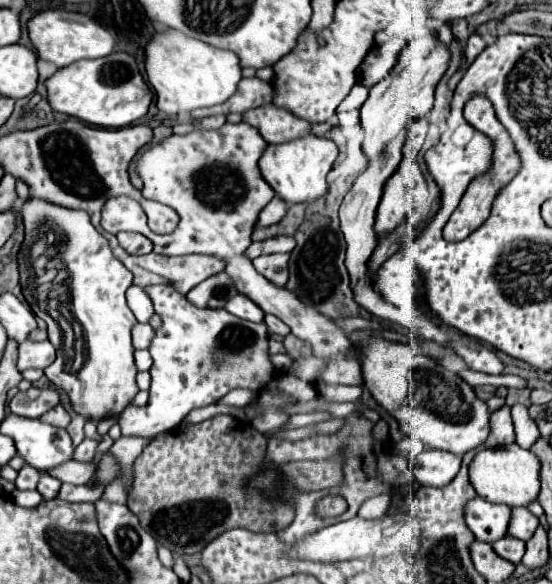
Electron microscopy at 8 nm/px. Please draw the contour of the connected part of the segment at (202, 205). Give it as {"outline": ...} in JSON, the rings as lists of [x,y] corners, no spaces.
{"outline":[[[239,122],[239,124],[223,124],[219,130],[193,130],[185,136],[169,136],[163,142],[151,146],[149,150],[145,150],[139,160],[137,160],[137,174],[141,176],[141,180],[145,182],[143,186],[143,194],[149,200],[157,200],[163,202],[167,206],[171,206],[177,214],[179,214],[179,228],[175,228],[171,234],[159,236],[155,232],[151,232],[151,228],[147,226],[147,216],[141,210],[141,206],[125,196],[119,198],[109,198],[105,208],[103,208],[103,220],[101,226],[111,232],[117,234],[121,230],[127,232],[139,232],[143,236],[147,236],[153,242],[153,252],[157,254],[165,254],[165,256],[177,256],[177,254],[209,254],[209,256],[217,256],[225,262],[225,274],[229,274],[229,278],[233,280],[235,288],[239,294],[245,294],[249,300],[253,300],[265,314],[273,314],[277,318],[289,318],[289,328],[291,334],[295,334],[297,338],[309,342],[313,346],[313,354],[315,356],[327,356],[331,358],[331,362],[327,364],[327,368],[321,374],[321,380],[327,384],[361,384],[361,364],[357,358],[358,349],[354,345],[350,349],[352,356],[345,356],[345,350],[351,346],[347,340],[347,334],[343,334],[329,318],[325,318],[323,314],[319,314],[315,308],[303,304],[293,292],[287,292],[285,288],[275,286],[273,282],[265,280],[261,274],[255,272],[251,260],[245,256],[245,250],[251,244],[251,232],[253,226],[257,222],[259,212],[263,210],[263,206],[275,196],[275,192],[269,188],[269,184],[263,180],[257,160],[261,158],[261,154],[265,152],[267,144],[263,140],[263,136],[249,124]]]}

